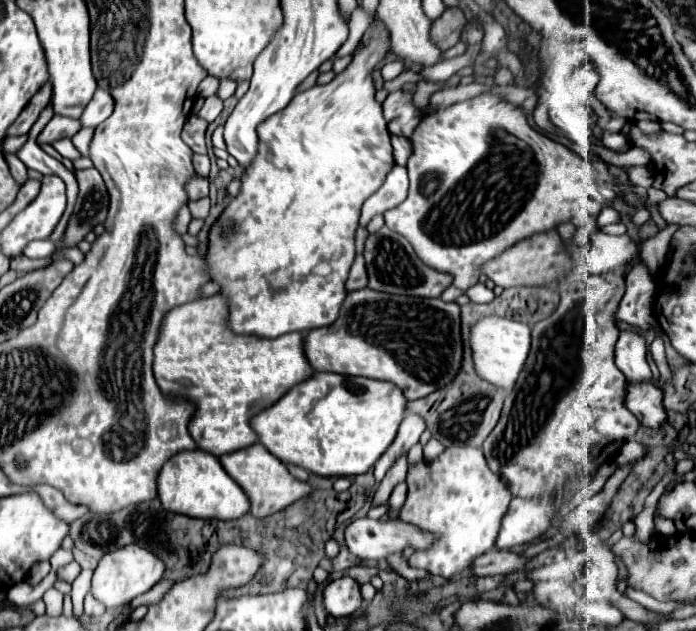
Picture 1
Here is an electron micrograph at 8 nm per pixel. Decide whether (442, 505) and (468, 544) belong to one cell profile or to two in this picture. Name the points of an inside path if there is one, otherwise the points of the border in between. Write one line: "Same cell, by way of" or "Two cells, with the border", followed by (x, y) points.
Same cell, by way of (471, 527)

